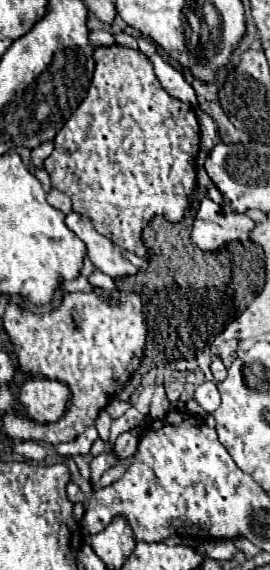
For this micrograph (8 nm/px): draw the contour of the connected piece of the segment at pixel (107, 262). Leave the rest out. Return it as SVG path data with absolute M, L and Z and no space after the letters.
M72 211L66 215L66 225L86 243L88 257L94 263L94 267L106 273L108 277L118 279L136 275L138 271L144 271L148 267L148 261L136 257L134 253L114 245L110 239L100 235L86 215Z

